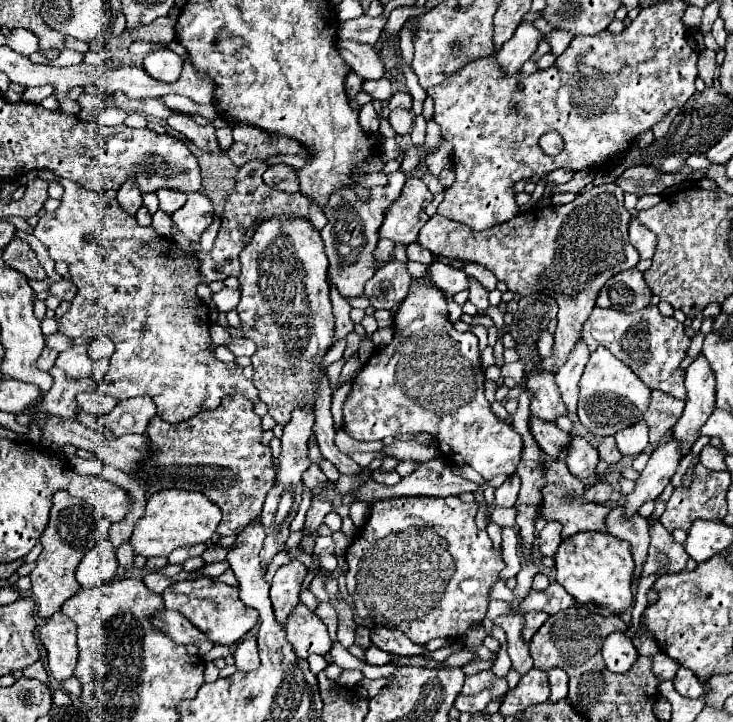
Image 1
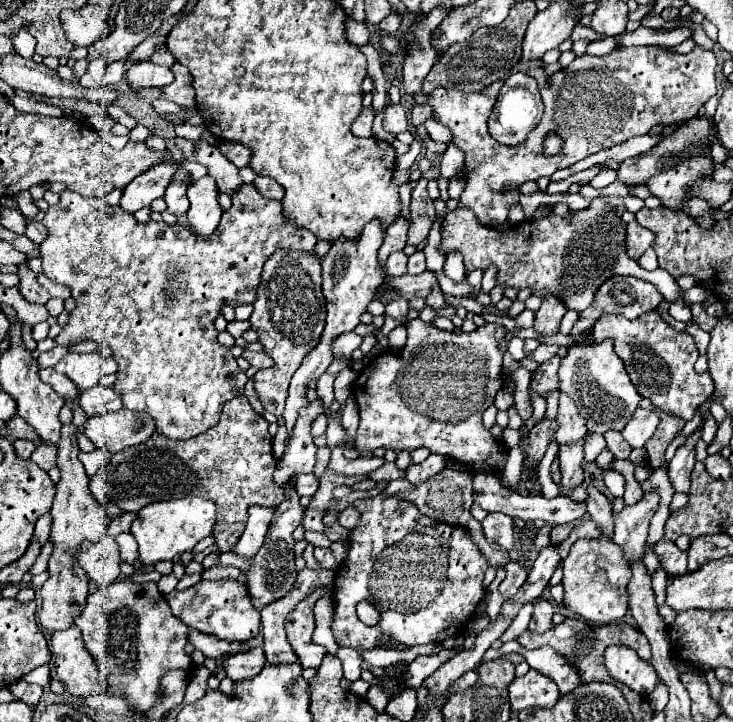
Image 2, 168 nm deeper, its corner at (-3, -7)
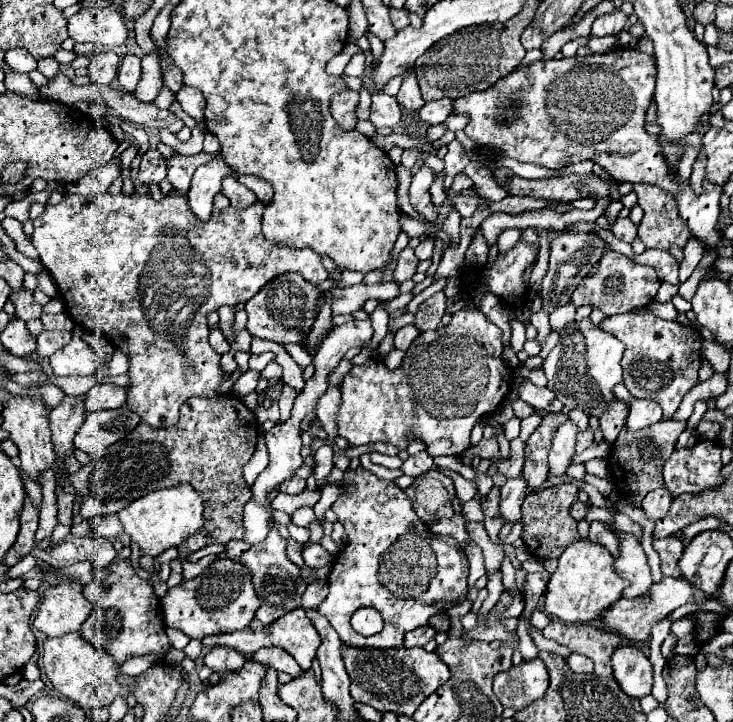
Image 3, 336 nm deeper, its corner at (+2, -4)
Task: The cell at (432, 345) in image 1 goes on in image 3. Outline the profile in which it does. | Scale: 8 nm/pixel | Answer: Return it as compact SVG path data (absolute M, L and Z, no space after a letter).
M522 237L520 241L506 253L498 253L494 265L484 275L480 269L464 269L460 273L460 289L464 289L464 295L468 297L468 305L464 305L460 311L452 313L452 321L446 327L440 327L436 331L420 333L410 349L404 355L402 365L396 371L388 371L384 363L378 357L368 359L364 365L352 367L346 377L340 383L340 409L336 413L336 427L338 435L342 435L350 447L366 445L374 441L392 443L398 451L408 447L408 433L412 431L418 439L426 443L426 451L430 457L436 455L462 455L470 447L470 431L474 423L498 409L498 405L504 401L506 393L510 391L508 385L512 385L512 371L502 361L502 343L500 343L500 329L486 319L486 315L478 307L478 293L490 291L498 299L510 306L522 305L526 301L526 283L522 279L524 271L536 263L538 247L526 243Z

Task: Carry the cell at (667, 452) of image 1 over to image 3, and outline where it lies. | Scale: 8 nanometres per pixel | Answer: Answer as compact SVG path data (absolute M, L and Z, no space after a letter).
M618 533L618 539L620 539L620 557L616 557L614 567L616 573L628 581L628 587L624 589L622 597L626 599L648 597L652 587L652 575L640 541L626 533Z

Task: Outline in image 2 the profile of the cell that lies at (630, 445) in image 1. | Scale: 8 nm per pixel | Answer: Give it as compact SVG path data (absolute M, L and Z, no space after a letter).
M639 408L633 414L633 420L629 420L629 424L623 428L623 438L631 448L643 448L647 440L653 436L657 424L659 424L659 416L653 410Z

